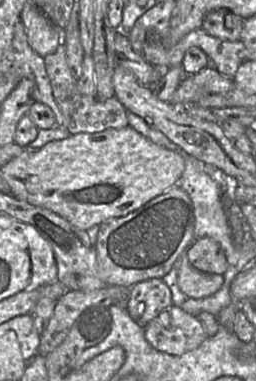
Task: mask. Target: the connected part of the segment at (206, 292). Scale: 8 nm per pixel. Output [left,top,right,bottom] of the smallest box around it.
[177,254,224,298]

